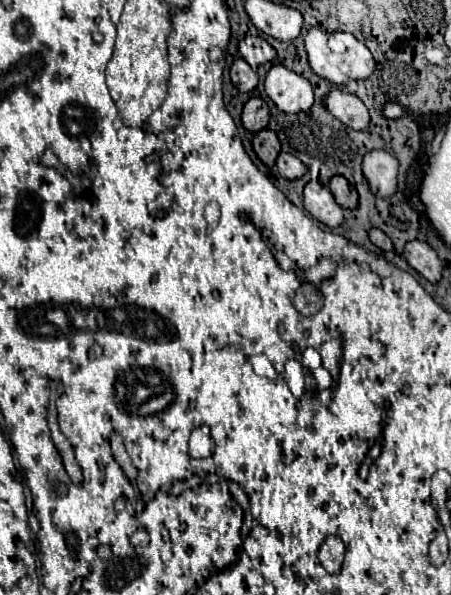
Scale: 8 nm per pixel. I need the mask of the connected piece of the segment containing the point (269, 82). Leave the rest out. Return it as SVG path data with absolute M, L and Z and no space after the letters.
M272 66L266 72L264 88L268 98L278 106L278 110L286 114L310 110L314 102L314 92L310 82L300 74L288 70L286 66Z

